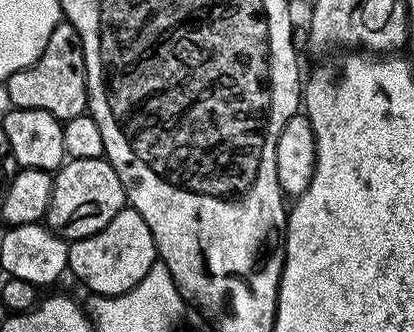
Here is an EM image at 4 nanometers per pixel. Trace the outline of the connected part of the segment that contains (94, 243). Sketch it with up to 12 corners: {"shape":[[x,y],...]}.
{"shape":[[130,205],[67,248],[87,291],[133,289],[157,252],[145,217]]}

